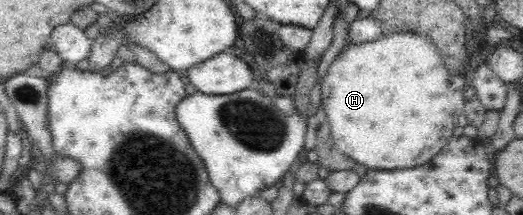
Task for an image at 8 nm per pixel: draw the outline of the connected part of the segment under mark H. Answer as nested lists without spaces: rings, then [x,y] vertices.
[[[400,32],[378,40],[349,43],[329,65],[320,94],[336,149],[369,169],[392,171],[425,164],[440,152],[459,126],[458,116],[464,113],[466,87],[464,74],[448,74],[436,46],[426,37]]]

